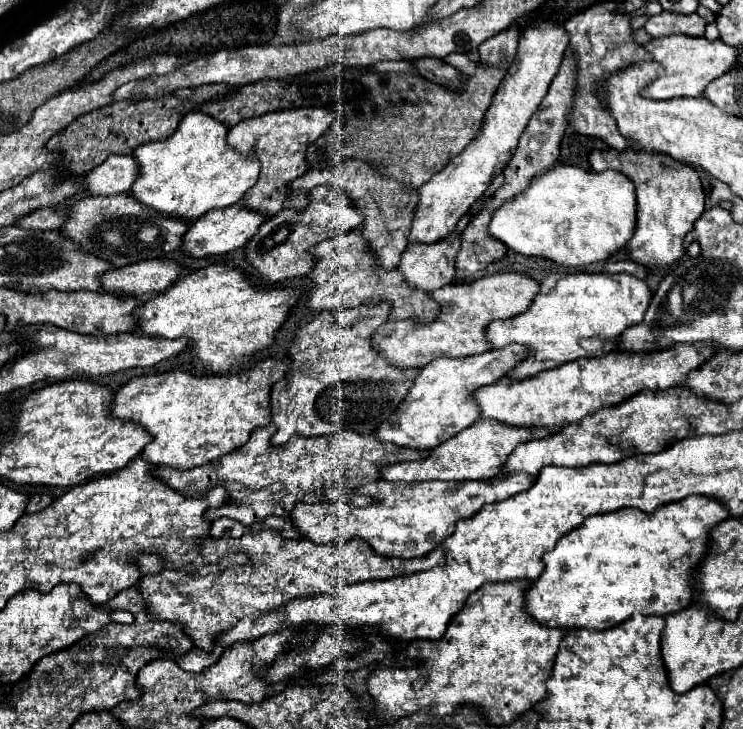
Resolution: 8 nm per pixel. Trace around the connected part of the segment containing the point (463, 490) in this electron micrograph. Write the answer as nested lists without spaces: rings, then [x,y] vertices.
[[[513,474],[513,478],[493,478],[493,480],[465,480],[465,482],[421,482],[421,486],[409,486],[405,482],[373,482],[359,488],[357,494],[371,496],[379,504],[357,508],[347,502],[317,502],[317,504],[297,504],[291,518],[299,532],[313,540],[315,544],[343,542],[351,538],[363,538],[369,546],[383,556],[397,558],[419,558],[441,546],[455,530],[457,520],[471,518],[485,504],[505,500],[519,492],[525,492],[535,482],[529,482],[525,474]]]

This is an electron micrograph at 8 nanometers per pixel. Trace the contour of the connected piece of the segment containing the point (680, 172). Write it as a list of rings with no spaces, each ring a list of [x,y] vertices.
[[[641,148],[619,150],[591,150],[589,164],[595,172],[603,172],[607,168],[617,170],[631,178],[637,192],[637,228],[635,236],[627,244],[631,260],[643,266],[665,266],[673,264],[683,256],[683,238],[689,230],[693,230],[695,220],[705,210],[705,192],[699,180],[699,174],[661,152],[647,152]]]

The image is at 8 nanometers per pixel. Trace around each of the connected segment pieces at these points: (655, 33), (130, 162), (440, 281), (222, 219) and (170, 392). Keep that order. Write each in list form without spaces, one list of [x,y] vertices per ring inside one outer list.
[[[663,10],[657,16],[651,16],[645,24],[645,30],[653,38],[661,36],[673,36],[673,34],[687,34],[687,36],[703,36],[705,34],[705,20],[693,12],[693,14],[679,14]]]
[[[109,156],[87,176],[87,192],[93,196],[111,196],[129,192],[137,180],[137,160],[133,156]]]
[[[451,232],[437,244],[409,246],[399,262],[399,270],[411,288],[425,292],[439,290],[455,280],[455,256],[461,248],[461,234]]]
[[[241,204],[221,208],[221,210],[211,210],[209,214],[201,216],[197,222],[193,222],[189,226],[189,230],[183,238],[183,250],[195,258],[231,252],[231,250],[241,248],[245,242],[249,242],[249,238],[253,238],[253,234],[257,234],[261,224],[263,224],[263,214],[257,214]]]
[[[267,358],[251,370],[229,376],[209,374],[199,378],[191,372],[173,370],[133,378],[117,390],[113,414],[143,424],[145,430],[153,434],[153,442],[143,450],[143,460],[179,470],[195,468],[237,450],[249,440],[253,428],[271,422],[271,386],[279,382],[289,368],[289,360],[277,362]]]

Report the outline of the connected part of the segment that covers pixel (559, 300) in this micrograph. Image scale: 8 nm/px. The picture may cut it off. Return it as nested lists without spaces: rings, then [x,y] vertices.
[[[553,274],[541,282],[541,294],[531,308],[509,320],[495,320],[487,326],[485,336],[491,348],[523,344],[531,348],[527,360],[509,372],[511,378],[531,378],[543,370],[575,362],[579,358],[597,358],[615,350],[623,330],[643,320],[651,302],[651,288],[631,274]]]

